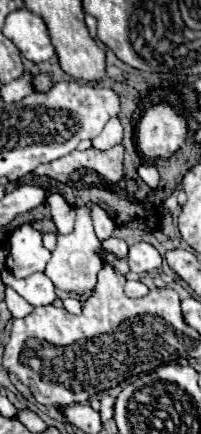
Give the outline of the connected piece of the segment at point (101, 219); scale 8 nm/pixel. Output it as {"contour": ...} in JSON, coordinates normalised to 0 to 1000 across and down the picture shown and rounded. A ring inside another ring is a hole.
{"contour":[[[468,470],[468,475],[458,475],[458,498],[468,498],[468,530],[478,530],[478,544],[488,544],[498,553],[517,553],[517,548],[537,548],[537,544],[567,539],[577,516],[567,516],[567,507],[537,498],[527,484],[507,484],[498,475]]]}

